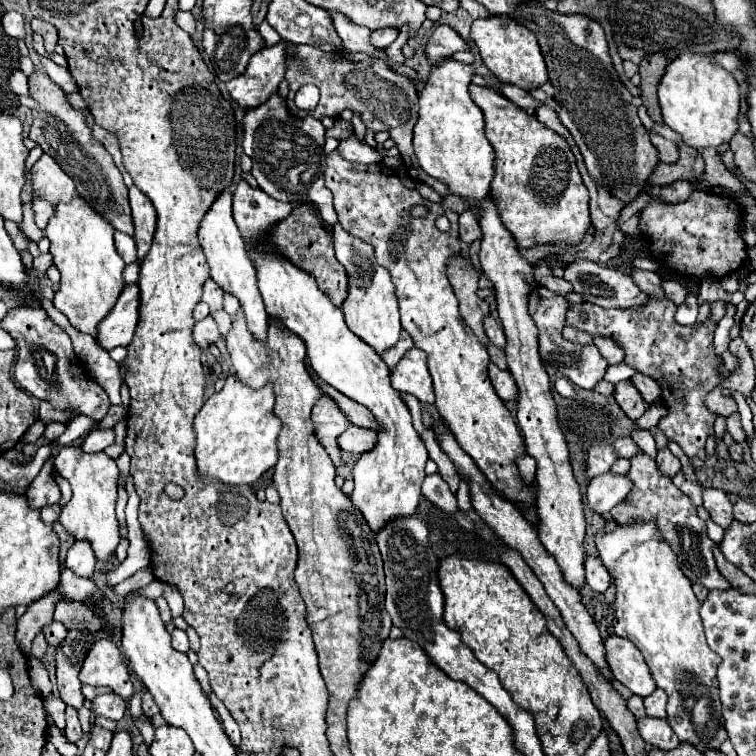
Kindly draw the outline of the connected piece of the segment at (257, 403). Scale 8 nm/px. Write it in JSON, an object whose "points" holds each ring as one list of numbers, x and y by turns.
{"points":[[229,375,225,379,225,387,211,395,195,417,193,429,197,435,197,471,227,485,253,485,267,469,275,465,279,457,277,439,281,433,281,421,273,417,271,409,271,385,263,389,251,389,235,375]]}

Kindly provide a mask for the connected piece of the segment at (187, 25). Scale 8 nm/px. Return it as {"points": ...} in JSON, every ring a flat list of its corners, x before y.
{"points":[[179,10,177,15,175,15,175,23,177,23,181,29,185,29,189,35,195,33,195,17,193,17,189,11]]}

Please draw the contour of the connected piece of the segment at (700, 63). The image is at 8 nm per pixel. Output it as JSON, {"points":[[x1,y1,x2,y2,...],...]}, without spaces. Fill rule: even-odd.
{"points":[[683,53,671,61,659,83,659,103,663,121,683,137,687,147,697,151,729,143,739,133,741,85,729,71,711,63,705,55]]}

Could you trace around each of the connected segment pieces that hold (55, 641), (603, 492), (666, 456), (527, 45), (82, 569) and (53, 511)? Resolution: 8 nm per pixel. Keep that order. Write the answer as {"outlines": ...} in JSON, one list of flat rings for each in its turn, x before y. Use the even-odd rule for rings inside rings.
{"outlines":[[[53,621,49,627,45,627,43,635,45,635,45,639,47,639,47,643,49,643,51,647,57,647,57,645,65,639,67,627,61,625,61,623,57,623,57,621]],[[603,473,599,477,593,477,587,487,587,503,589,507,603,515,609,513,615,505,619,505,631,491,631,481,627,481,625,475,613,475]],[[661,449,661,451,657,453,655,461,657,461,657,469,659,469,663,475,667,475,667,477,675,477,675,475,681,471,679,459,677,459,669,449]],[[489,15,483,19,475,19,471,25,471,39,477,45,483,63,499,81,513,83,525,91,537,89,547,81,547,67,535,33,511,19,509,15]],[[87,541,73,543,73,547,67,551,65,557,65,569,71,569,73,573,81,577,91,577,95,571,95,555,91,553,91,547]],[[49,505,49,507,43,507,41,509,41,519,45,525,53,525,57,519,59,519,59,505]]]}

